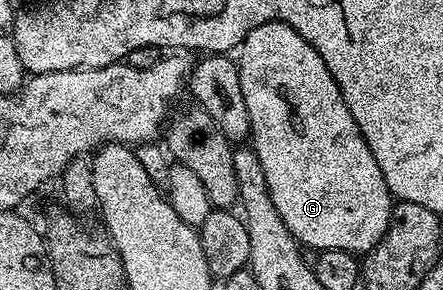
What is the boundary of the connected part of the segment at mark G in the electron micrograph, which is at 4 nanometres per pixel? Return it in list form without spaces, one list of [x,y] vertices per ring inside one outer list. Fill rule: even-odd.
[[[269,22],[260,24],[260,28],[252,28],[246,39],[242,41],[240,53],[237,55],[238,71],[240,72],[240,88],[244,88],[244,104],[248,104],[248,120],[250,121],[250,138],[256,156],[260,156],[260,164],[264,168],[264,180],[268,192],[272,196],[272,204],[276,204],[276,212],[280,212],[280,220],[289,228],[290,233],[303,247],[316,250],[343,250],[355,256],[365,255],[374,249],[374,245],[386,235],[390,226],[390,211],[392,209],[392,195],[388,184],[384,180],[384,172],[380,172],[380,164],[376,164],[376,156],[372,156],[372,148],[364,140],[356,120],[352,120],[352,112],[348,112],[348,104],[344,104],[344,96],[324,60],[320,60],[320,52],[300,36],[288,24],[283,22]]]

